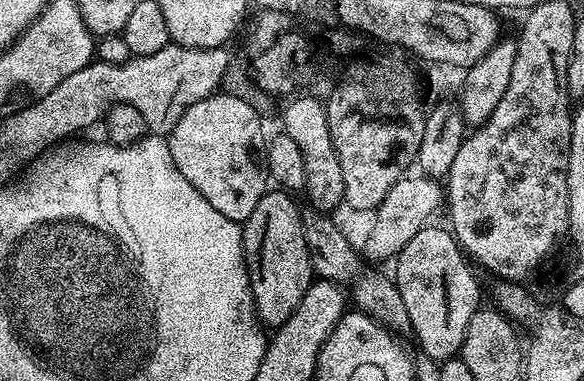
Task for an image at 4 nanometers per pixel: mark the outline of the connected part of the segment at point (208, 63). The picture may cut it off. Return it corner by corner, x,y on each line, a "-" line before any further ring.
170,43
153,56
134,56
125,64
101,64
93,62
82,66
78,74
70,74
66,82
59,84
44,100
17,112
19,120
28,123
28,131
34,132
37,149
43,150
55,140
64,140
83,128
92,128
107,117
116,104
134,106
146,118
149,133
167,137
184,114
196,102
213,95
224,80
232,56
227,47
184,48

